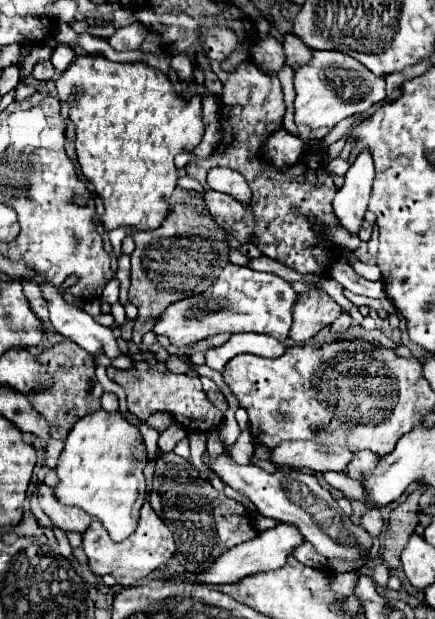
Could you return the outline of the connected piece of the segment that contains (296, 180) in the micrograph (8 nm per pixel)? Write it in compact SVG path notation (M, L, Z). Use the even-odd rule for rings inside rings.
M243 61L237 71L225 73L219 65L211 65L213 73L223 83L221 93L221 143L207 159L199 159L197 165L187 165L187 173L203 185L203 199L207 199L207 209L221 227L235 237L239 243L255 243L263 255L299 271L299 273L323 273L337 259L337 245L327 237L319 235L321 227L337 227L337 217L333 215L333 177L323 167L317 155L309 155L289 169L277 169L263 161L261 147L271 135L271 131L281 127L285 105L283 91L277 75L263 73L251 61ZM213 167L229 167L239 171L251 191L251 205L245 207L225 193L217 193L207 185L207 173Z

